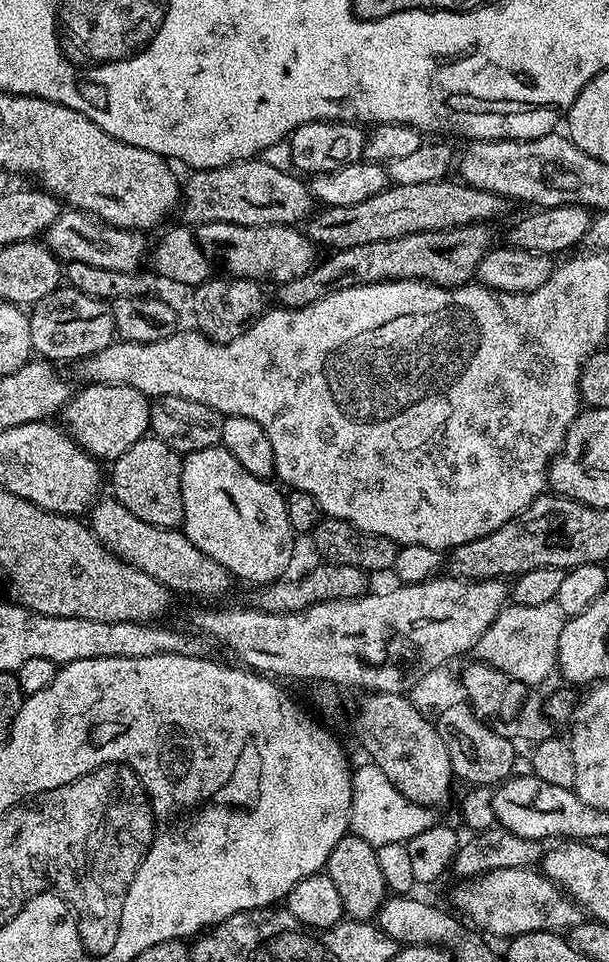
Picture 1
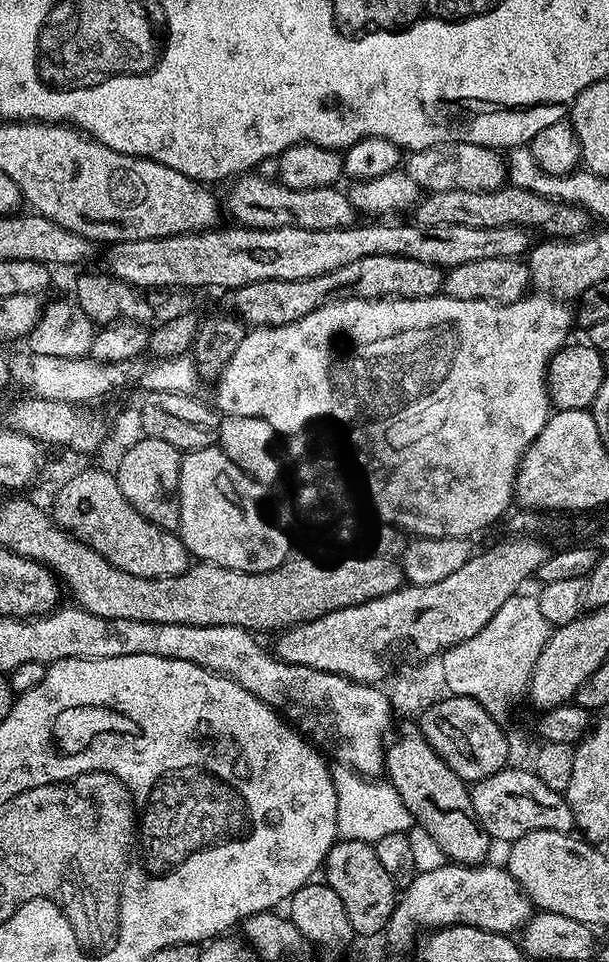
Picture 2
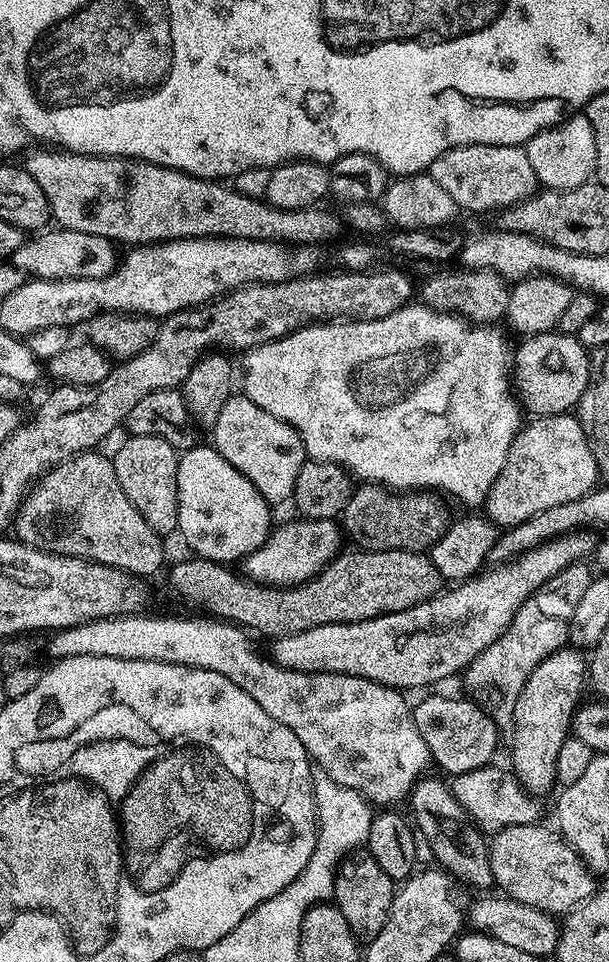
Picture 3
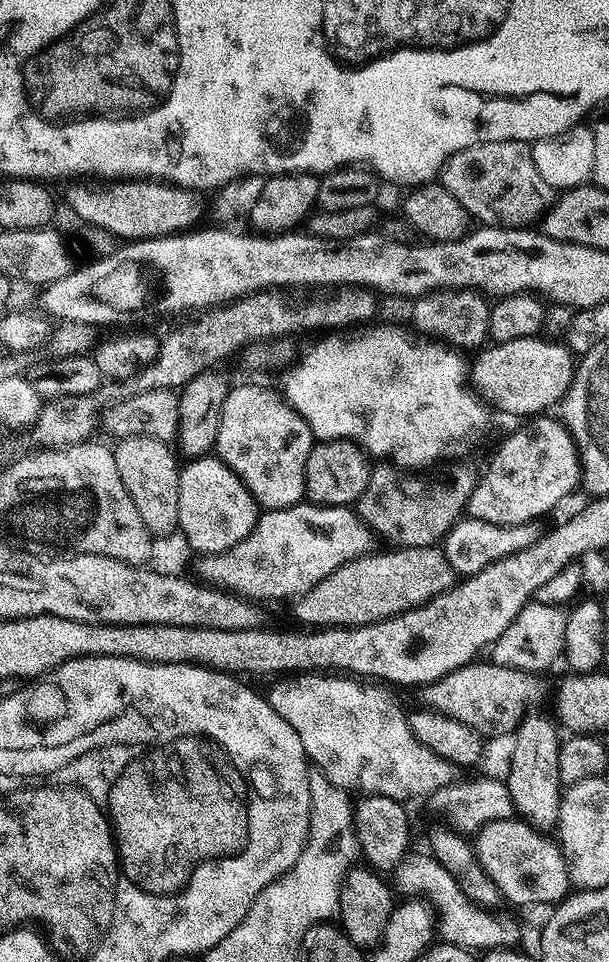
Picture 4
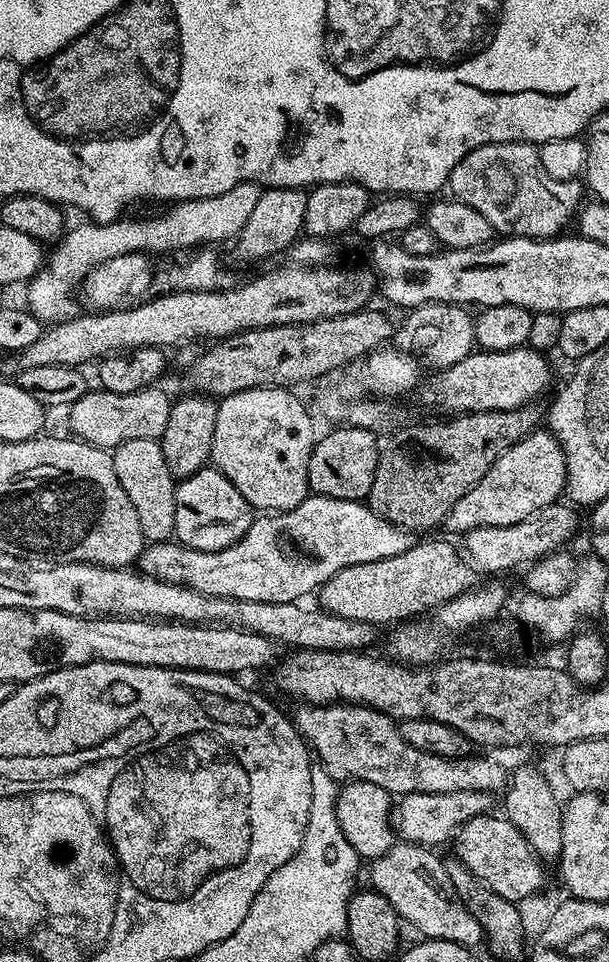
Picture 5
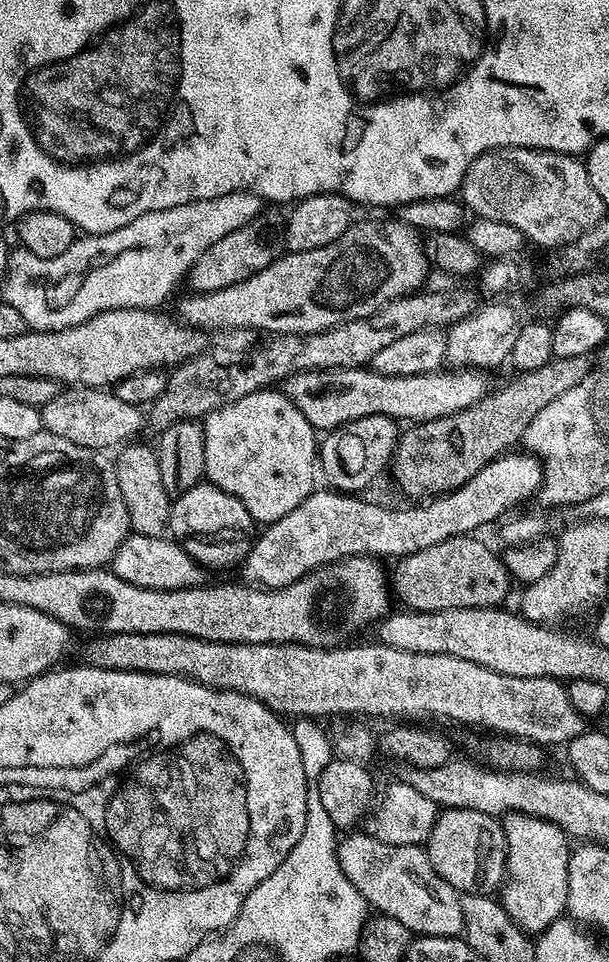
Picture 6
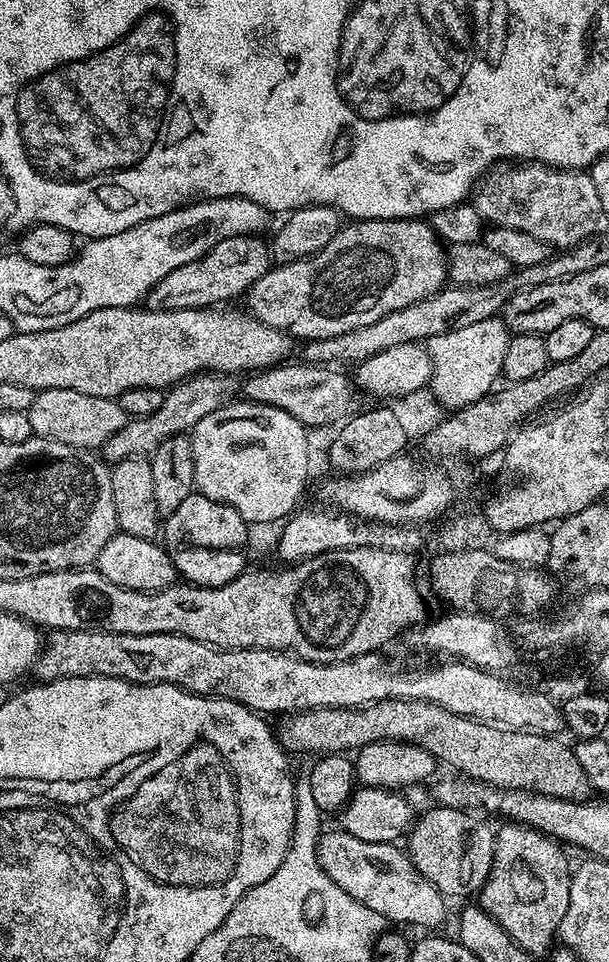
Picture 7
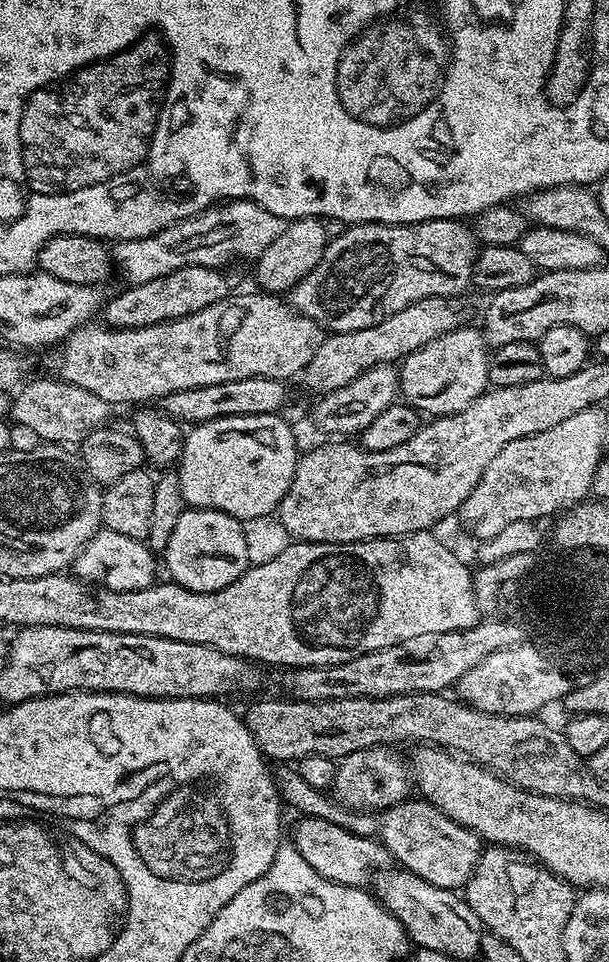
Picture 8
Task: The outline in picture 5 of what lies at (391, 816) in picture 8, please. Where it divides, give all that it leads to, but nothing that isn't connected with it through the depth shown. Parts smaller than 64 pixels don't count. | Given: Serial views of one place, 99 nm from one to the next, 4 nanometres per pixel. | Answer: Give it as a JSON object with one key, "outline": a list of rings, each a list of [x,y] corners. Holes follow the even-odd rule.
{"outline":[[[489,814],[470,818],[470,822],[456,831],[455,844],[455,859],[460,860],[462,866],[474,874],[474,878],[490,886],[494,894],[502,894],[502,898],[523,902],[530,899],[544,884],[545,865],[528,845],[524,835],[503,815]]]}

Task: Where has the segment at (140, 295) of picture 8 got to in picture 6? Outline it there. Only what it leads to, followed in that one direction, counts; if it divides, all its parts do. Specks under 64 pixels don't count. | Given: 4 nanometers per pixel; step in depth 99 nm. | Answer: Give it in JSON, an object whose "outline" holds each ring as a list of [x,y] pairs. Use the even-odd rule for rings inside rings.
{"outline":[[[268,206],[259,212],[253,220],[246,222],[246,226],[234,230],[234,234],[226,234],[226,238],[214,242],[214,246],[210,246],[210,250],[206,250],[206,254],[202,254],[202,258],[198,258],[198,262],[194,262],[192,271],[186,277],[187,283],[192,283],[191,291],[198,293],[226,290],[226,286],[234,286],[237,282],[246,282],[246,278],[258,274],[258,270],[266,270],[266,266],[270,266],[270,262],[274,262],[286,251],[285,223],[285,213],[275,207]]]}

